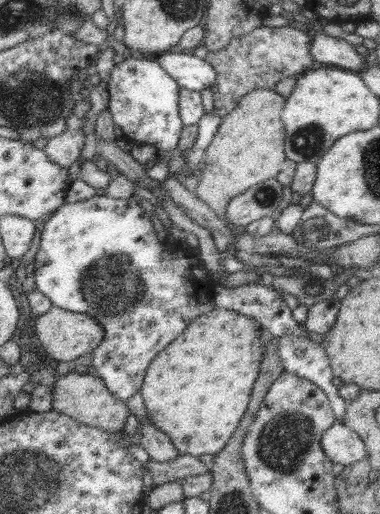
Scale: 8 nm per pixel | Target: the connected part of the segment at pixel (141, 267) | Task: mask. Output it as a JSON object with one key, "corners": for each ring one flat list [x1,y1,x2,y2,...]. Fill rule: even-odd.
{"corners":[[97,195,89,200,81,202,69,203,63,205,44,226,42,232,42,243,40,251,34,260,36,266,35,280,38,284,38,290,43,292,49,299,61,308,66,308,73,312,83,312,94,315,96,319,105,327,107,332,106,339,99,349,94,353,94,361,92,365,96,368,98,376,106,380,107,386,119,397,119,400,129,402,131,396,135,396,140,392,146,383,146,376,157,356,173,342,177,340,190,326,194,320,199,319,209,312,218,310,218,304,215,295,218,294,218,285,213,281,212,272,207,268,206,263,200,258,195,257,192,245,188,248,172,243,171,240,161,240,161,236,157,234,157,228,153,226,151,216,147,210,147,205,136,197,131,198,113,198,110,196]]}

